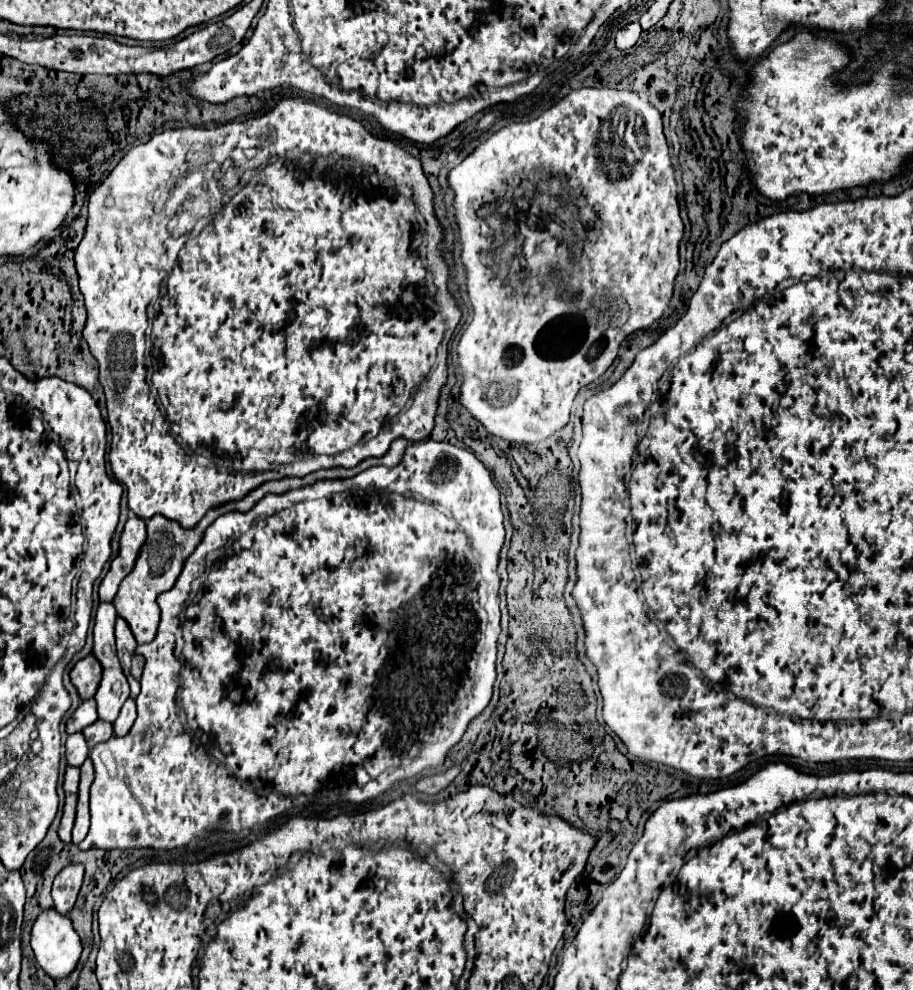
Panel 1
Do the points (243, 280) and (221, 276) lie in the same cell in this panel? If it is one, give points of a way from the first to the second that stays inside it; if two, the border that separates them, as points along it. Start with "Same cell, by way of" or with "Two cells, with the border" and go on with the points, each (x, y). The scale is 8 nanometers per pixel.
Same cell, by way of (244, 275), (240, 269)

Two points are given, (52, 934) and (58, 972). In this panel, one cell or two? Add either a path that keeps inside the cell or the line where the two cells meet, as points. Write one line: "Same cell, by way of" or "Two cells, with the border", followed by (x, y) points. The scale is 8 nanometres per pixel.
Same cell, by way of (57, 953)

